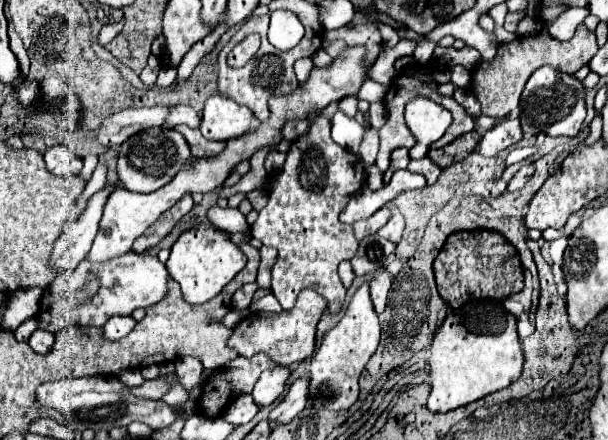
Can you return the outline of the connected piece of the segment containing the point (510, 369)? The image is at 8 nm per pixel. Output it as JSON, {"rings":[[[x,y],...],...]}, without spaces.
{"rings":[[[507,311],[507,315],[503,315],[503,331],[471,331],[471,327],[463,323],[463,315],[449,315],[443,321],[443,325],[437,329],[437,335],[431,343],[429,367],[431,367],[431,395],[427,407],[435,413],[457,409],[489,393],[509,387],[513,381],[519,379],[523,369],[523,351],[517,337],[517,319]]]}

